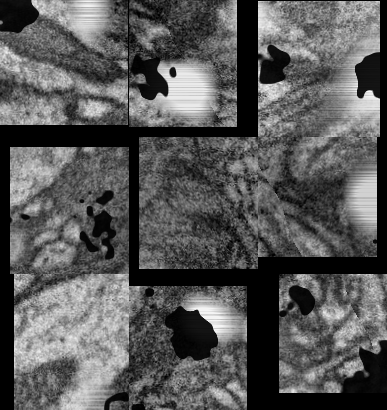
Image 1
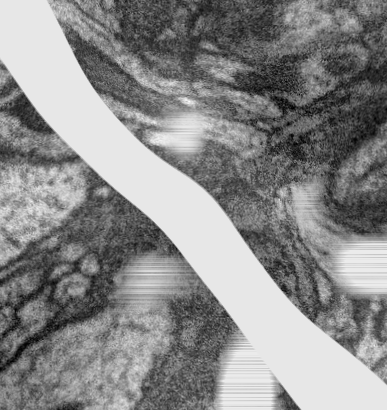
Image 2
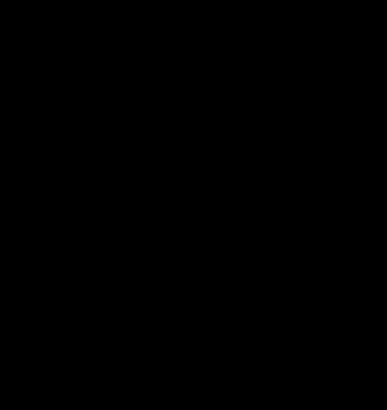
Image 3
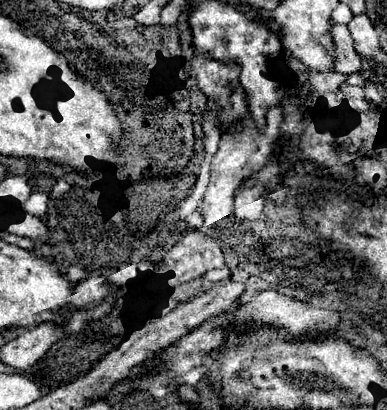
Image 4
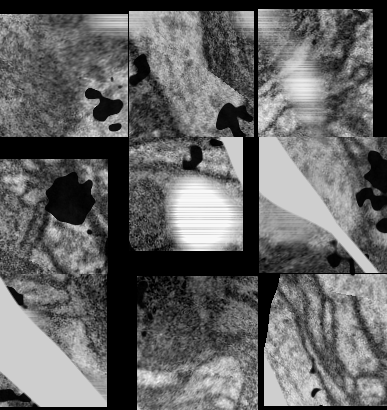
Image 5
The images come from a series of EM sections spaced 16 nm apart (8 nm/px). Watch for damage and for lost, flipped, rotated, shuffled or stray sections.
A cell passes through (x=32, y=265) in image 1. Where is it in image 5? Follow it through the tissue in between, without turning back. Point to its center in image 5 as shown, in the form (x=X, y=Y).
(x=370, y=389)

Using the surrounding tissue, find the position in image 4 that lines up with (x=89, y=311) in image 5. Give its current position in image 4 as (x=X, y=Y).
(x=267, y=280)

